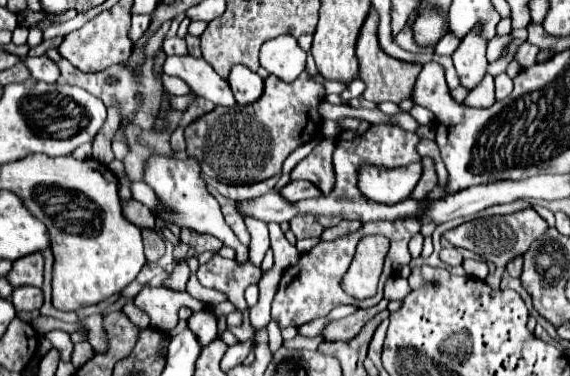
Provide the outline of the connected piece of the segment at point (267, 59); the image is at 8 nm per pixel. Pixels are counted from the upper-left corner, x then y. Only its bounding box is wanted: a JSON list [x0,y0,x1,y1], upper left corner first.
[261,35,305,81]

